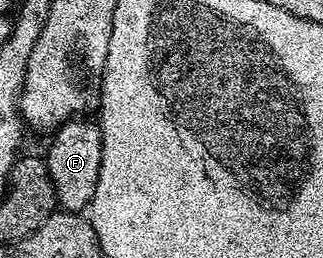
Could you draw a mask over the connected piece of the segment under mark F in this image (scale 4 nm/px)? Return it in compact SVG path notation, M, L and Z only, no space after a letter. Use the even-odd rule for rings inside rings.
M75 118L62 124L53 133L54 141L44 152L50 181L58 199L58 208L81 213L89 209L90 199L96 194L96 182L100 178L102 161L102 129L90 118Z

